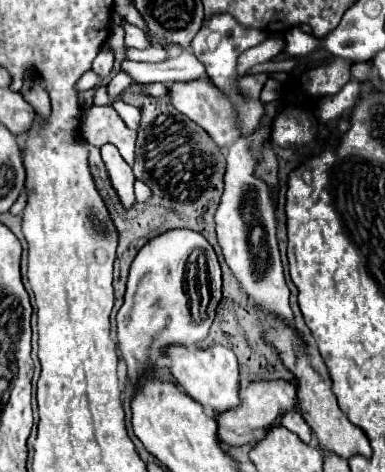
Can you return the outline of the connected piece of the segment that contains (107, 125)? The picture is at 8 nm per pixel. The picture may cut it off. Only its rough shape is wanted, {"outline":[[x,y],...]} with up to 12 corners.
{"outline":[[104,107],[84,111],[82,135],[88,145],[116,145],[134,165],[136,131]]}

